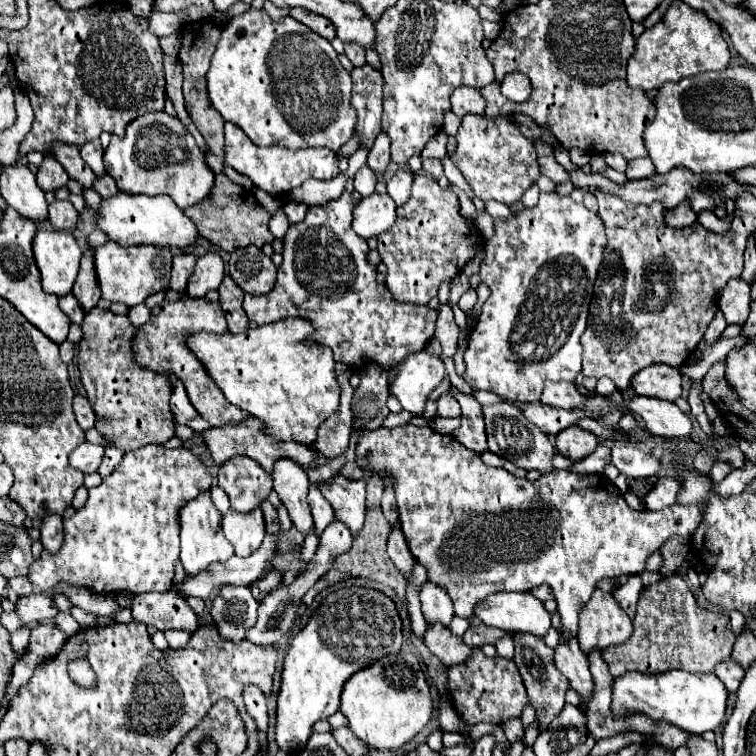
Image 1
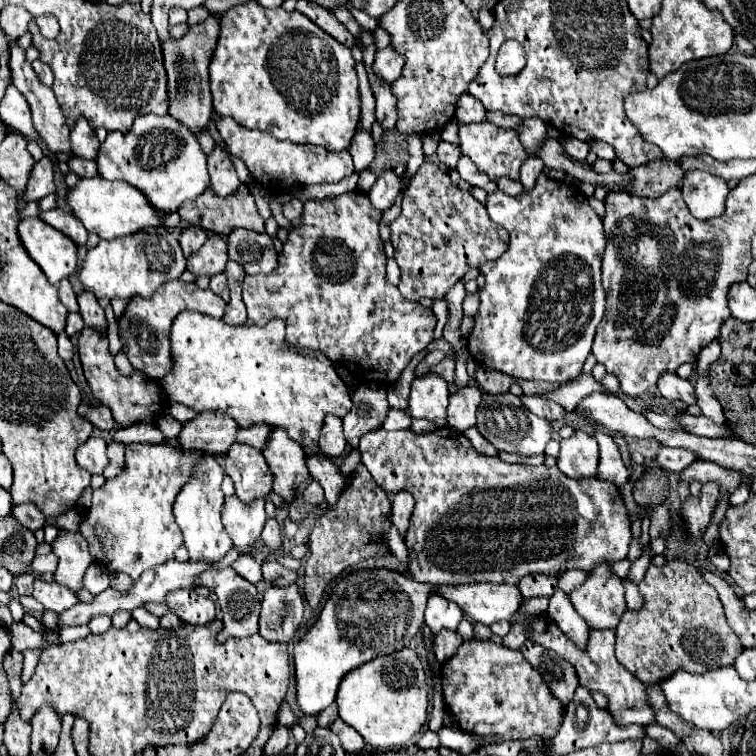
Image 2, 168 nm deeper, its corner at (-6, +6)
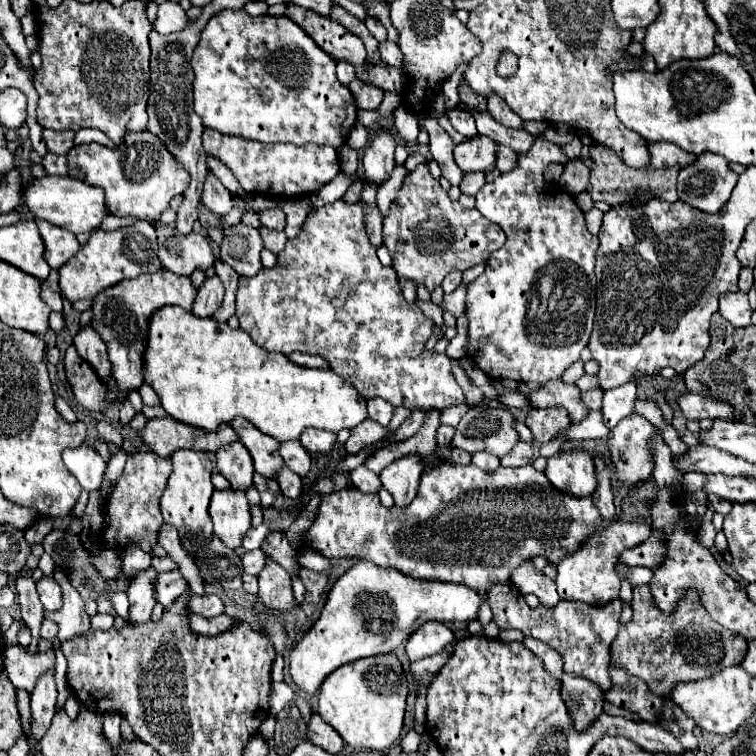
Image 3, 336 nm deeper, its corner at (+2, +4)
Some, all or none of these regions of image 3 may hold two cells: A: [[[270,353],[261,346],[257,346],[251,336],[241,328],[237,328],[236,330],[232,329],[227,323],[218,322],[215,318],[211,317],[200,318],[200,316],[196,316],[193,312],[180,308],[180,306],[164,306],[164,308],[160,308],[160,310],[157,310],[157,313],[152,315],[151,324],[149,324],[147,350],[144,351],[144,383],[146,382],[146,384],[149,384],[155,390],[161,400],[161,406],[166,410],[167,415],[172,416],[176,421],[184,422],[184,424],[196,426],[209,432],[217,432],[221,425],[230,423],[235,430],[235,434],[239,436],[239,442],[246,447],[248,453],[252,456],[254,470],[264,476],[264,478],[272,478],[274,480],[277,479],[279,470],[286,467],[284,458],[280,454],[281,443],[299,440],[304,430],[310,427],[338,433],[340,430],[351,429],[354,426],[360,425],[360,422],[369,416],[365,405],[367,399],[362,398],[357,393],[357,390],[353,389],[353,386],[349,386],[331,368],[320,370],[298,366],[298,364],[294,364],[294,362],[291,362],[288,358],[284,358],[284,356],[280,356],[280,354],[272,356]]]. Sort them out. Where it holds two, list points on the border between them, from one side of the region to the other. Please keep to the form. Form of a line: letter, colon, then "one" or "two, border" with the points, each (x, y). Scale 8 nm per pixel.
A: two, border (228, 422), (234, 417), (243, 416), (258, 429), (281, 442)

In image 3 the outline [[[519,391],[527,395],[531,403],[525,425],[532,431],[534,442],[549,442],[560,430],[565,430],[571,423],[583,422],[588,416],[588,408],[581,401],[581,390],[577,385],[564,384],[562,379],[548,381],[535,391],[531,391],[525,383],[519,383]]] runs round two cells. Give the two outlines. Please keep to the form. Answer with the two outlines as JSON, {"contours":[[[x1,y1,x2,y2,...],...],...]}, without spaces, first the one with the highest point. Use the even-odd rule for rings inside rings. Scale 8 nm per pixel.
{"contours":[[[562,379,548,381,535,391,519,383,519,391,528,396,531,407,564,407,572,424,583,422,588,416,588,408,581,401,581,390,577,385,564,384]],[[564,407,534,408,528,410,525,425,530,428,534,442,549,442,560,430,570,426,571,420]]]}

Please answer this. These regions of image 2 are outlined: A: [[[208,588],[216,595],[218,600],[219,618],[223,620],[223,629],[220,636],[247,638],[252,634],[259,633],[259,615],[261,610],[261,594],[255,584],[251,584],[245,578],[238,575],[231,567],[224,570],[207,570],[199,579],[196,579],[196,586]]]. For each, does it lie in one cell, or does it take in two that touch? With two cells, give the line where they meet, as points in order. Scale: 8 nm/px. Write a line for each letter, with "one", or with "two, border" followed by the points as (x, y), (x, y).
A: one

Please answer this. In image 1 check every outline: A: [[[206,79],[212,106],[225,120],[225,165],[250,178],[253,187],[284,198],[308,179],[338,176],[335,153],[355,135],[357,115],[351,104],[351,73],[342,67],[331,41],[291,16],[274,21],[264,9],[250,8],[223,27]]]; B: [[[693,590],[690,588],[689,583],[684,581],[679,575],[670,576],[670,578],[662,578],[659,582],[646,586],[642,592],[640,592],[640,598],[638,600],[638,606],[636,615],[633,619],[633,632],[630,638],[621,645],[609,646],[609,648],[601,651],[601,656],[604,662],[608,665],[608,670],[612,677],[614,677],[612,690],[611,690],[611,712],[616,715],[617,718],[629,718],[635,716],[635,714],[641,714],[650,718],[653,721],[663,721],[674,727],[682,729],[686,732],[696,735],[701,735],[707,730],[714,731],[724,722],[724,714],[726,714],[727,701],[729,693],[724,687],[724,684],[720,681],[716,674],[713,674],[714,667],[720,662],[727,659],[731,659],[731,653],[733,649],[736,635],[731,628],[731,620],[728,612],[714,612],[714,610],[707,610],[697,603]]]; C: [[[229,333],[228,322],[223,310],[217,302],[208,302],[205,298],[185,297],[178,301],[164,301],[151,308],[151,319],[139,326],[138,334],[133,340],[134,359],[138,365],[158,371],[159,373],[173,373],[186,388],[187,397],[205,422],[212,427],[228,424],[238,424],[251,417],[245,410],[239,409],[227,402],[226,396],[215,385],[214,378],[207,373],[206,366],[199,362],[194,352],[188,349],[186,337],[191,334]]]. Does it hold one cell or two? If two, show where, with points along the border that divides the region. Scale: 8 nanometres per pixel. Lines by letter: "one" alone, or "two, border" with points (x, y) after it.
A: two, border (225, 122), (237, 125), (260, 146), (280, 145), (290, 149), (322, 146), (335, 152)
B: two, border (712, 673), (691, 672), (676, 668), (653, 674), (629, 670), (614, 678)
C: one

